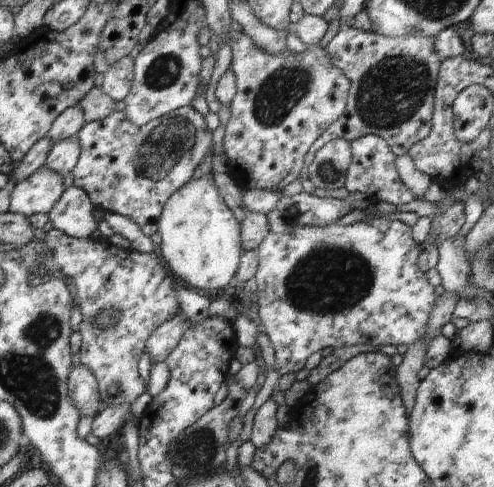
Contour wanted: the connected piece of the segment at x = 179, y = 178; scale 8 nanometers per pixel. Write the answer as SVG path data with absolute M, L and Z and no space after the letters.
M196 107L168 113L144 127L134 125L128 113L114 113L100 123L86 123L76 135L82 143L82 157L74 169L74 185L82 187L96 209L126 215L148 237L160 233L160 221L176 191L196 177L198 165L212 151L208 119Z

